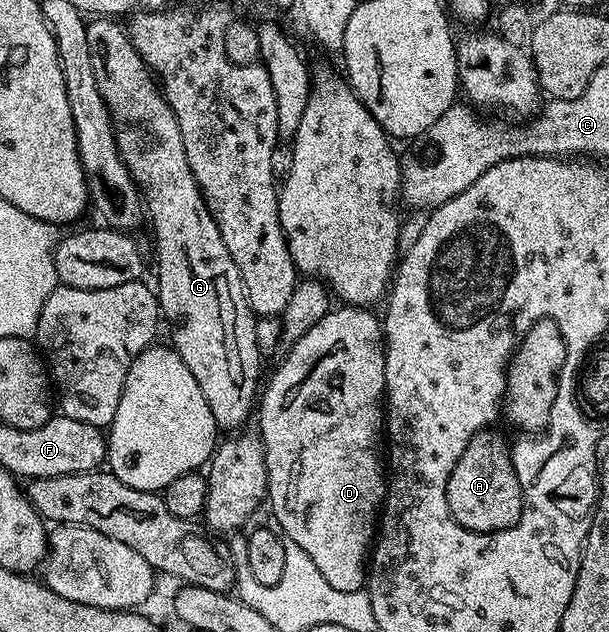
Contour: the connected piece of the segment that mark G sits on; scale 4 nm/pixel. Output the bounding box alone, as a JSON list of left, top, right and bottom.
[86,16,260,432]

